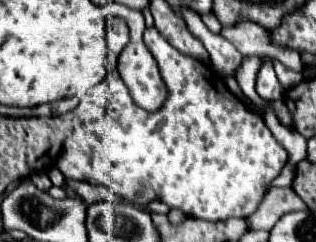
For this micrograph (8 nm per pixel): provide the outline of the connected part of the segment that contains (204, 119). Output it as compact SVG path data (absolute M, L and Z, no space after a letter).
M155 26L145 30L145 44L155 56L161 76L169 88L169 98L163 108L157 112L139 108L131 100L127 86L117 72L117 62L109 64L107 78L97 86L99 94L105 96L105 116L103 120L85 124L65 140L57 160L59 170L65 178L103 184L115 196L121 196L145 212L149 212L149 202L159 200L169 208L181 208L185 214L201 220L217 222L225 218L247 218L261 204L267 192L265 186L277 178L281 168L287 164L287 150L275 140L265 122L227 90L219 74L203 62L177 52Z

